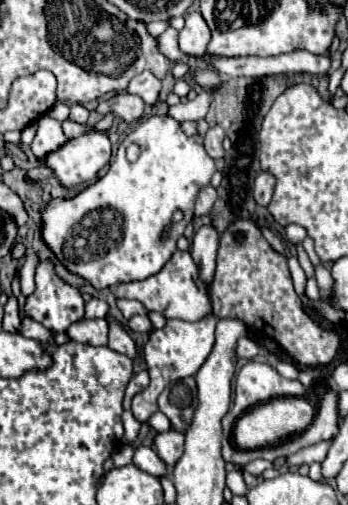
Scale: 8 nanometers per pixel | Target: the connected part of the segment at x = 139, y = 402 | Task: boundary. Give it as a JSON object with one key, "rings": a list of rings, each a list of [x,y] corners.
{"rings":[[[207,315],[201,321],[189,323],[189,321],[181,321],[181,319],[169,319],[165,323],[163,329],[153,329],[149,335],[149,341],[145,343],[145,363],[147,363],[147,371],[151,375],[151,383],[143,393],[137,393],[133,397],[133,415],[137,421],[147,423],[147,419],[159,411],[157,407],[157,399],[161,395],[161,391],[171,383],[177,381],[181,377],[189,377],[195,375],[197,369],[203,365],[203,361],[209,357],[213,343],[215,343],[215,323],[217,317],[215,315]]]}

